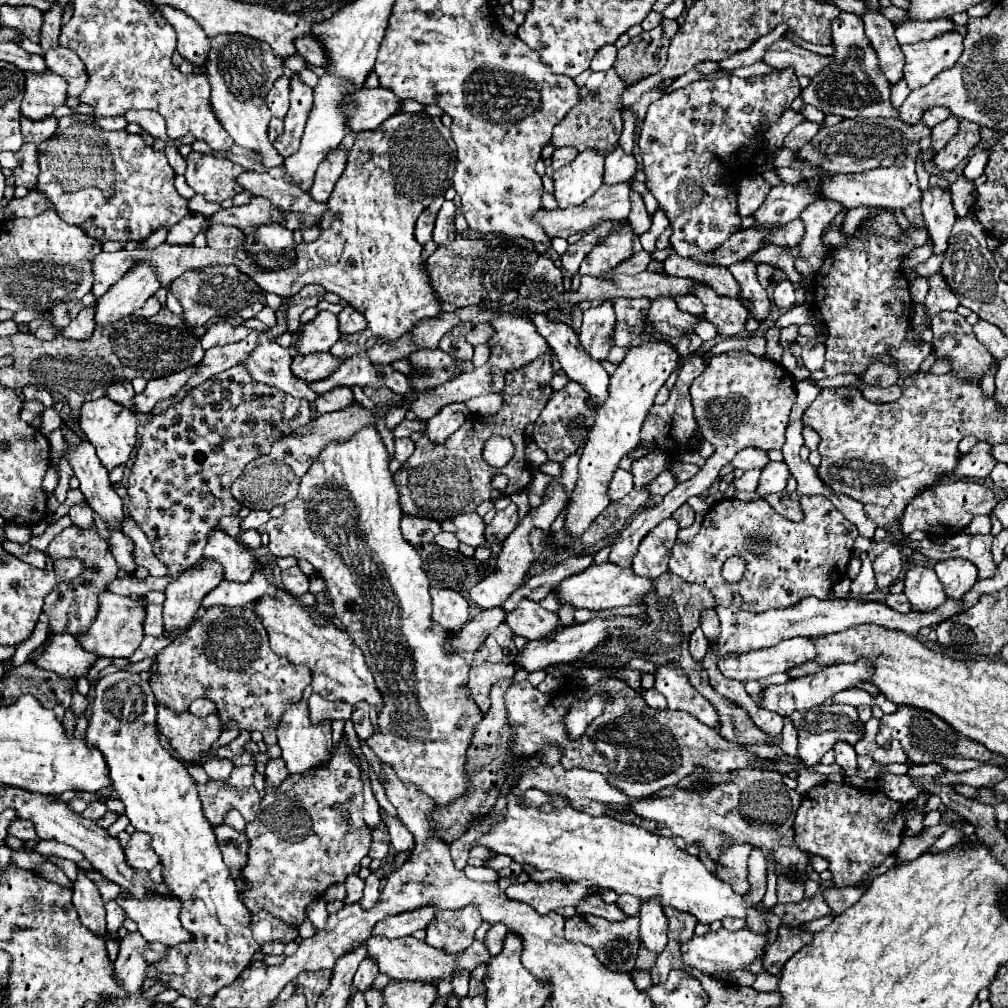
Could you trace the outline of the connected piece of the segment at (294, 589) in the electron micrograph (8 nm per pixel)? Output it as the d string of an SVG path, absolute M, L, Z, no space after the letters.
M299 566L283 570L281 572L281 582L295 596L303 596L303 594L309 592L309 578L299 570Z

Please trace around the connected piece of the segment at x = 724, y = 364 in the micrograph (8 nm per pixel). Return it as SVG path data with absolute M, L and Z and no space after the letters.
M723 352L707 364L705 372L697 376L691 384L691 404L695 420L699 424L701 436L713 444L715 452L707 458L705 466L691 480L681 482L679 488L671 490L663 502L651 510L637 514L629 526L625 526L613 540L609 562L617 566L631 566L631 560L639 548L639 542L647 532L651 532L661 520L669 518L681 504L691 496L701 496L719 476L721 468L729 464L737 452L753 446L761 450L783 448L785 428L789 422L791 406L795 402L795 382L793 376L777 362L753 356L749 352Z

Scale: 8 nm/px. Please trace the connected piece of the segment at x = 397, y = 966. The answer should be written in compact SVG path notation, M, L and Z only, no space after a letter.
M371 936L367 940L369 952L367 956L375 958L379 962L379 972L391 976L393 980L419 980L419 982L451 982L461 972L473 972L479 964L487 964L491 960L491 954L487 952L487 946L483 940L475 940L467 950L459 954L449 954L445 950L429 946L425 940L417 940L413 936L403 936L395 940L387 940L383 936Z

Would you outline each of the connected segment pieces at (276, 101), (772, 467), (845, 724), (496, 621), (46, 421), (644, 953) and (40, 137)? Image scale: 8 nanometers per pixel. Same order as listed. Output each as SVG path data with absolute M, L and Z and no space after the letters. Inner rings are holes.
M279 76L267 96L267 106L273 112L273 116L277 118L285 118L287 110L289 110L289 78L287 76Z
M769 462L763 468L761 480L759 480L759 490L757 494L771 494L771 492L783 492L787 486L787 480L791 478L789 466L785 462Z
M827 704L827 706L815 706L807 712L793 712L791 714L797 732L799 732L799 758L813 766L819 764L821 756L827 750L833 750L833 746L837 742L847 742L847 744L857 744L861 740L861 736L865 734L863 722L859 720L857 708L855 706L847 706L847 704Z
M491 608L487 612L477 614L477 618L471 618L459 632L455 632L455 640L451 642L451 648L457 652L473 654L483 644L483 640L503 622L505 610L503 608Z
M51 407L43 413L42 426L40 426L39 430L47 437L53 430L60 428L61 421L61 417Z
M639 944L639 954L637 954L635 968L637 970L651 970L653 964L655 964L655 960L657 960L657 952L651 952L643 944Z
M23 118L23 136L25 142L33 142L33 144L41 144L45 140L49 140L59 128L59 120L57 118L47 118L47 120L27 120Z

